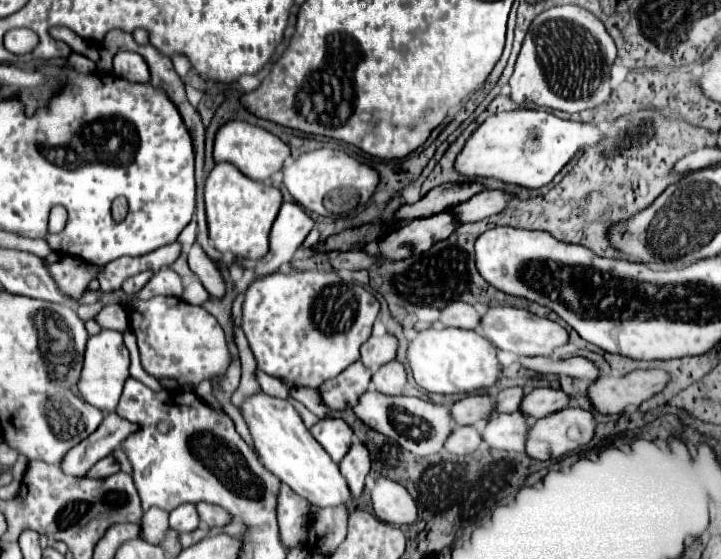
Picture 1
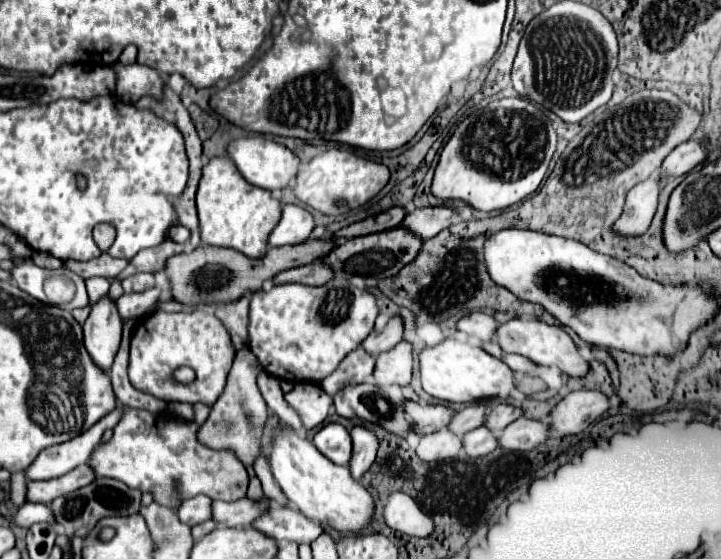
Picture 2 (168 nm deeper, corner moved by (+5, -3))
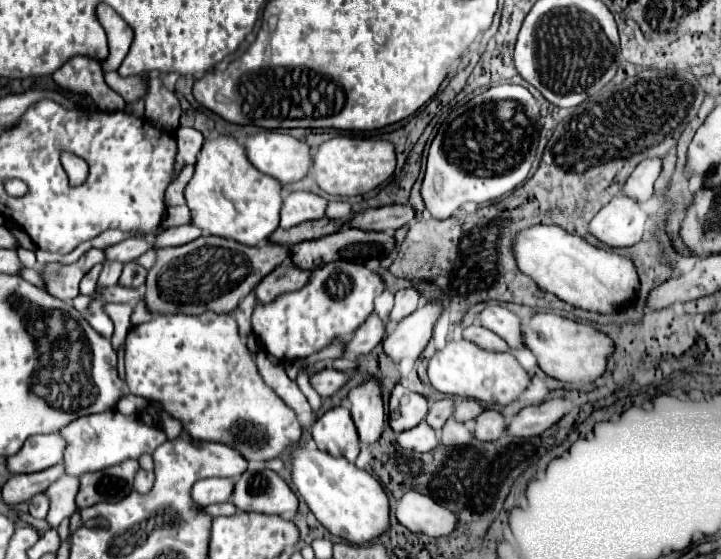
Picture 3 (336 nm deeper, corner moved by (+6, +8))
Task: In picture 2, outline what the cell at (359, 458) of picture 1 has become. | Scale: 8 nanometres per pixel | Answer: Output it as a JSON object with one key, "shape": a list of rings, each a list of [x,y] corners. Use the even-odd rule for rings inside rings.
{"shape":[[[354,425],[350,435],[352,435],[352,443],[354,443],[350,471],[352,471],[354,479],[360,479],[362,473],[366,473],[376,459],[378,437],[374,431],[370,431],[368,427],[362,427],[362,425]]]}

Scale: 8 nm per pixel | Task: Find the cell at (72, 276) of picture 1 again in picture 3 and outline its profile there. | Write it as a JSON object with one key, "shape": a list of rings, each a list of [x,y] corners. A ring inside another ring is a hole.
{"shape":[[[133,236],[133,238],[127,238],[115,246],[109,246],[105,248],[105,258],[107,260],[117,260],[117,262],[131,262],[135,258],[139,258],[141,254],[145,254],[147,250],[151,248],[151,244],[145,240],[145,238],[139,238],[139,236]]]}

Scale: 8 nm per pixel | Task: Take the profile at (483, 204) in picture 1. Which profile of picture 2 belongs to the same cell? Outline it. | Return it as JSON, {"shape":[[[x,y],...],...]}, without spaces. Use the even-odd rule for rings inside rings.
{"shape":[[[424,207],[424,209],[414,209],[408,211],[406,217],[402,219],[404,229],[414,233],[418,239],[426,241],[434,235],[438,235],[442,229],[450,225],[450,217],[454,215],[454,209],[450,207]]]}

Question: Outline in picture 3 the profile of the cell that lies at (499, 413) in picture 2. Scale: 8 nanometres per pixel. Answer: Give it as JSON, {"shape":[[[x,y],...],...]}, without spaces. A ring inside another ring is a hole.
{"shape":[[[455,400],[455,420],[459,422],[473,422],[481,412],[485,412],[485,406],[477,400]]]}

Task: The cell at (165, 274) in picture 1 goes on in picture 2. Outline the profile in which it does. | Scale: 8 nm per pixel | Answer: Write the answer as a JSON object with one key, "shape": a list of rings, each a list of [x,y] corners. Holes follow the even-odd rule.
{"shape":[[[152,287],[148,291],[142,291],[142,293],[124,293],[116,303],[118,303],[118,311],[120,311],[120,317],[126,321],[126,319],[136,319],[136,317],[142,317],[150,307],[154,307],[154,303],[158,301],[158,295],[160,295],[160,289],[158,287]]]}

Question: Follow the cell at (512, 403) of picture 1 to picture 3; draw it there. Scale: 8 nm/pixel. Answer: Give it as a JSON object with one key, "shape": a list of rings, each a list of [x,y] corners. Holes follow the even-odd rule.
{"shape":[[[443,398],[439,402],[433,402],[431,410],[427,414],[427,422],[437,430],[443,428],[443,424],[449,418],[453,418],[453,404],[455,404],[455,400],[451,400],[451,398]]]}

